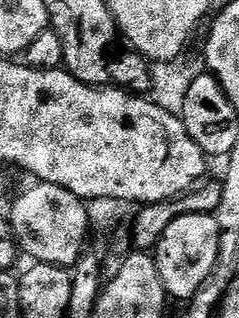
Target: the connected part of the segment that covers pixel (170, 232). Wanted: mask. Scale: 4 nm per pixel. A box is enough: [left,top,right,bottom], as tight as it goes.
[152,212,221,302]

